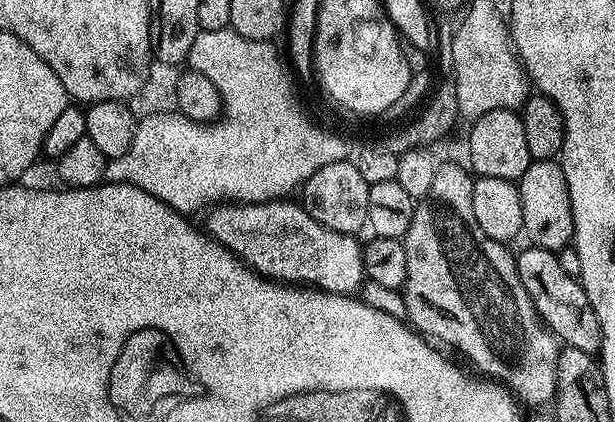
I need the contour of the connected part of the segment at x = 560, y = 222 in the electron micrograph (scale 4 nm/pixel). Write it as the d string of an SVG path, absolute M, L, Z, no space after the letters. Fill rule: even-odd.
M558 159L532 160L529 170L517 181L521 194L521 218L523 232L537 248L558 252L574 241L573 210L569 198L569 186L565 182L565 170Z

